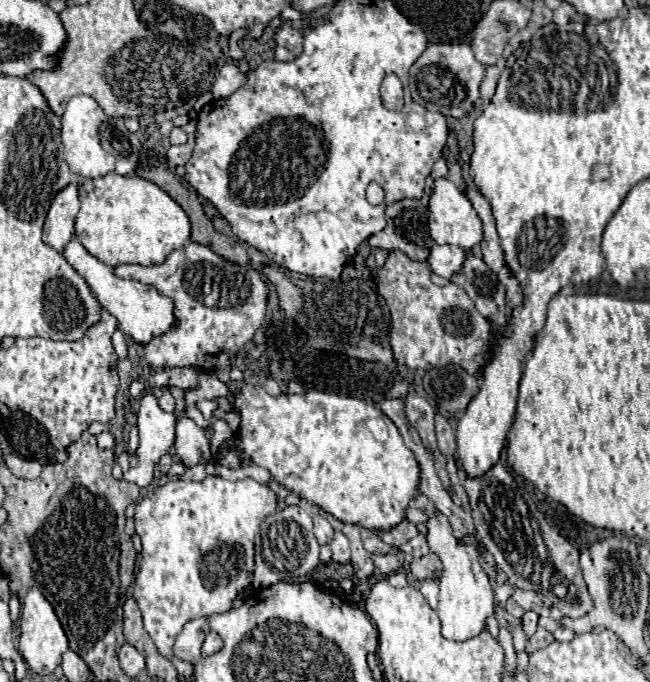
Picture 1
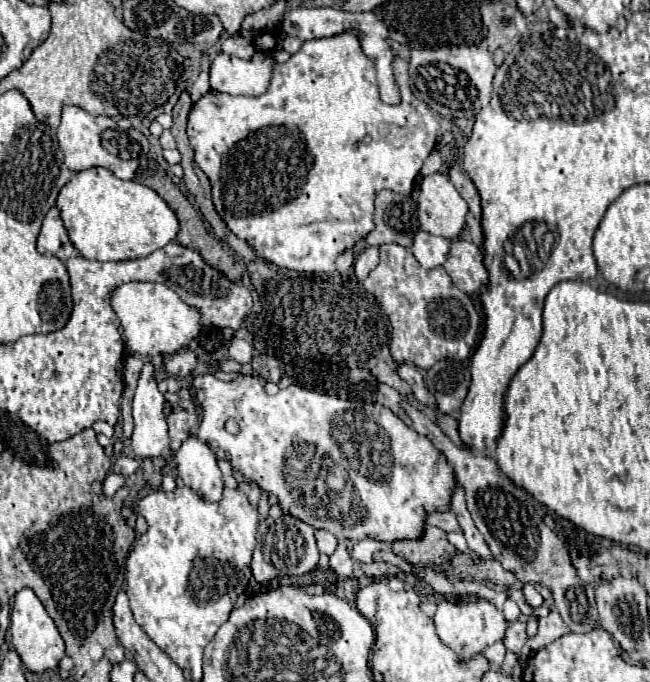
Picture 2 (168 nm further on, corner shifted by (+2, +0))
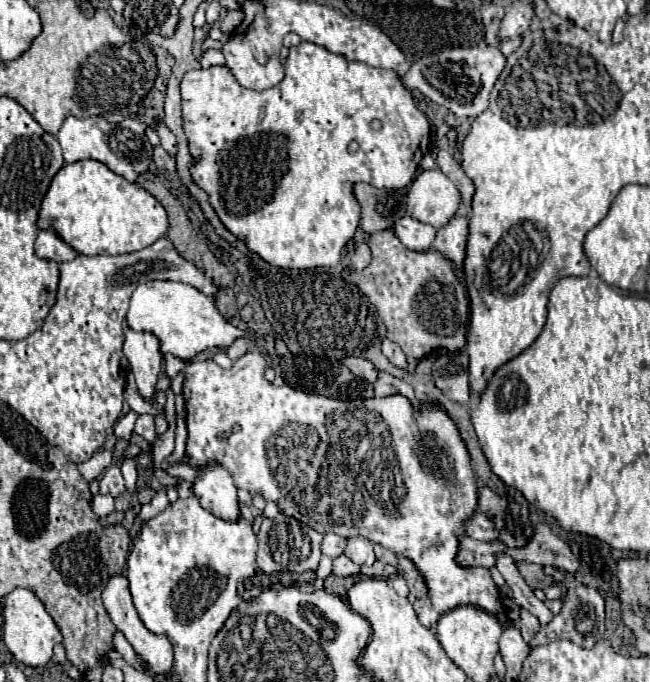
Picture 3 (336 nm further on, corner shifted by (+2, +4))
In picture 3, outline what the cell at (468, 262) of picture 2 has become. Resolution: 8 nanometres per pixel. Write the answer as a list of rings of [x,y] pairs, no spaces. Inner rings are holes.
[[[454,216],[448,226],[440,228],[436,232],[436,240],[432,244],[432,250],[440,252],[444,258],[448,258],[456,268],[464,266],[466,258],[466,242],[468,242],[468,220],[464,216]]]

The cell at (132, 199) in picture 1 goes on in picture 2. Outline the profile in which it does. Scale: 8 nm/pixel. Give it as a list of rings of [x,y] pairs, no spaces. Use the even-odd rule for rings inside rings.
[[[106,168],[76,172],[60,190],[56,208],[74,248],[88,260],[132,260],[164,248],[178,234],[178,218],[168,204],[140,182],[124,182]]]

